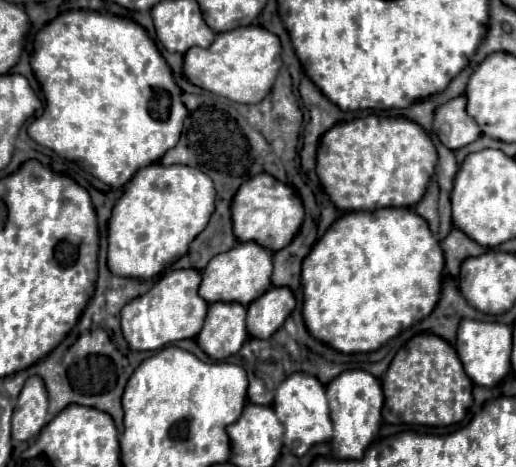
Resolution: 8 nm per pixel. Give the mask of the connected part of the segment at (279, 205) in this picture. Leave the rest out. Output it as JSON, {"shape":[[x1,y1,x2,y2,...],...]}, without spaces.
{"shape":[[261,173,243,183,243,187,239,187,237,195,233,197,231,215,233,215,233,233,241,243,253,241,275,253,283,249,287,243,291,243,291,239,299,231,303,223,303,205,293,187,277,181,267,173]]}

